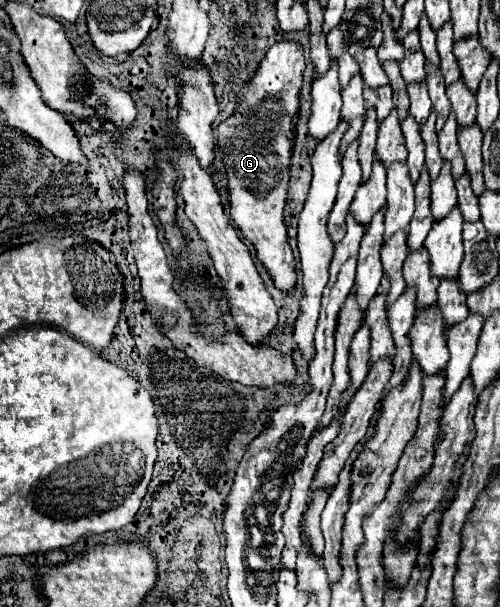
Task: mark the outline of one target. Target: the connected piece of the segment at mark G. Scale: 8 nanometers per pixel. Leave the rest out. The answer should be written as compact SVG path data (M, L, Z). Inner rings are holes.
M293 40L275 42L259 64L257 74L239 94L237 112L217 128L217 148L229 174L231 216L241 228L243 236L255 246L257 260L267 268L273 284L285 294L293 294L297 284L295 256L287 242L283 208L289 186L289 162L293 146L291 120L299 110L303 70L303 46Z

